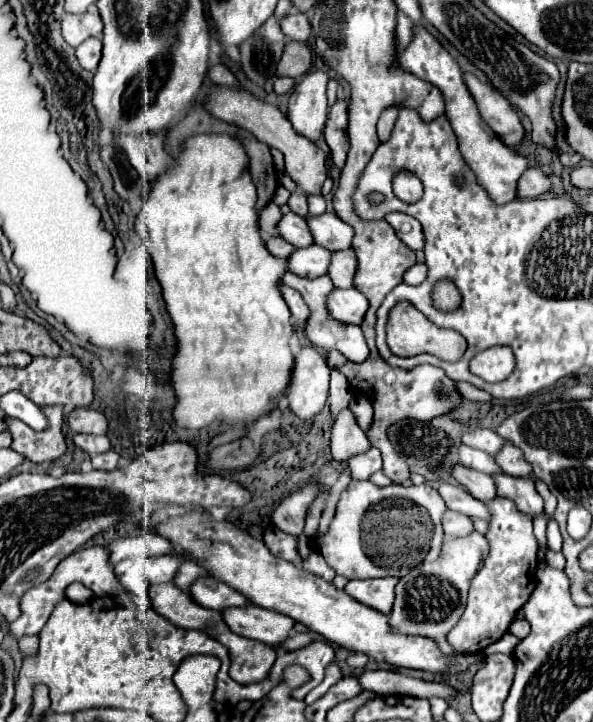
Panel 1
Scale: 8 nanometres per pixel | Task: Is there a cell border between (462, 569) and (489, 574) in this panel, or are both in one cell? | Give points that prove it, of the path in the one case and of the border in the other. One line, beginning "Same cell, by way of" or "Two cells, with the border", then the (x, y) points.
Two cells, with the border (455, 649), (447, 642), (447, 636), (462, 618), (467, 605), (467, 596), (472, 579), (482, 568), (482, 561), (488, 554), (489, 545), (485, 534)

